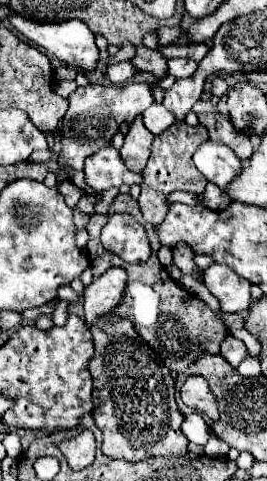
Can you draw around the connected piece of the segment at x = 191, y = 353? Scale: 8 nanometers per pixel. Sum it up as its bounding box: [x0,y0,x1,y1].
[87,220,227,372]

